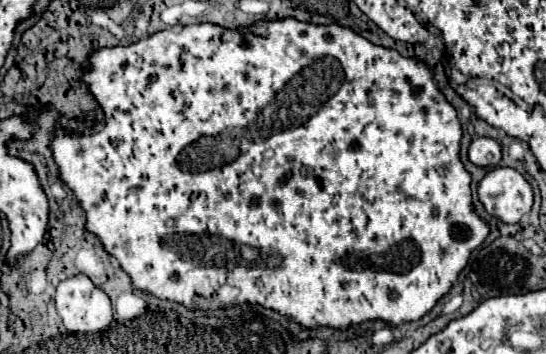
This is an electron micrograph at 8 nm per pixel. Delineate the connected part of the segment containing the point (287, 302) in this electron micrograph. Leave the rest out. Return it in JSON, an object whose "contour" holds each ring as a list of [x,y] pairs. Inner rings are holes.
{"contour":[[[283,19],[257,21],[255,25],[237,31],[211,23],[157,31],[137,43],[131,43],[129,47],[119,45],[93,51],[91,71],[87,71],[87,87],[91,87],[91,93],[105,109],[107,123],[103,131],[81,137],[71,137],[69,133],[57,129],[53,137],[53,157],[59,165],[61,179],[69,185],[75,199],[87,213],[87,231],[95,233],[103,247],[117,257],[121,267],[133,279],[135,287],[151,291],[151,295],[159,299],[171,299],[195,309],[219,309],[243,301],[261,303],[295,319],[303,327],[329,325],[335,329],[345,329],[367,319],[381,319],[389,325],[401,325],[403,321],[419,321],[427,311],[433,309],[433,305],[451,289],[457,275],[467,265],[471,251],[489,235],[489,225],[473,211],[469,187],[471,175],[459,161],[463,135],[461,123],[455,109],[445,101],[443,93],[435,85],[427,65],[417,59],[407,59],[395,49],[377,47],[361,35],[355,35],[351,29],[335,23],[313,25],[297,19]],[[305,69],[311,69],[313,77],[317,77],[317,85],[309,81],[311,75],[307,79],[295,79]],[[289,81],[305,81],[305,85],[297,85],[295,91],[295,85],[289,85]],[[315,97],[319,97],[319,109],[311,107]],[[221,287],[235,287],[237,299],[227,301],[227,297],[219,295]]]}

